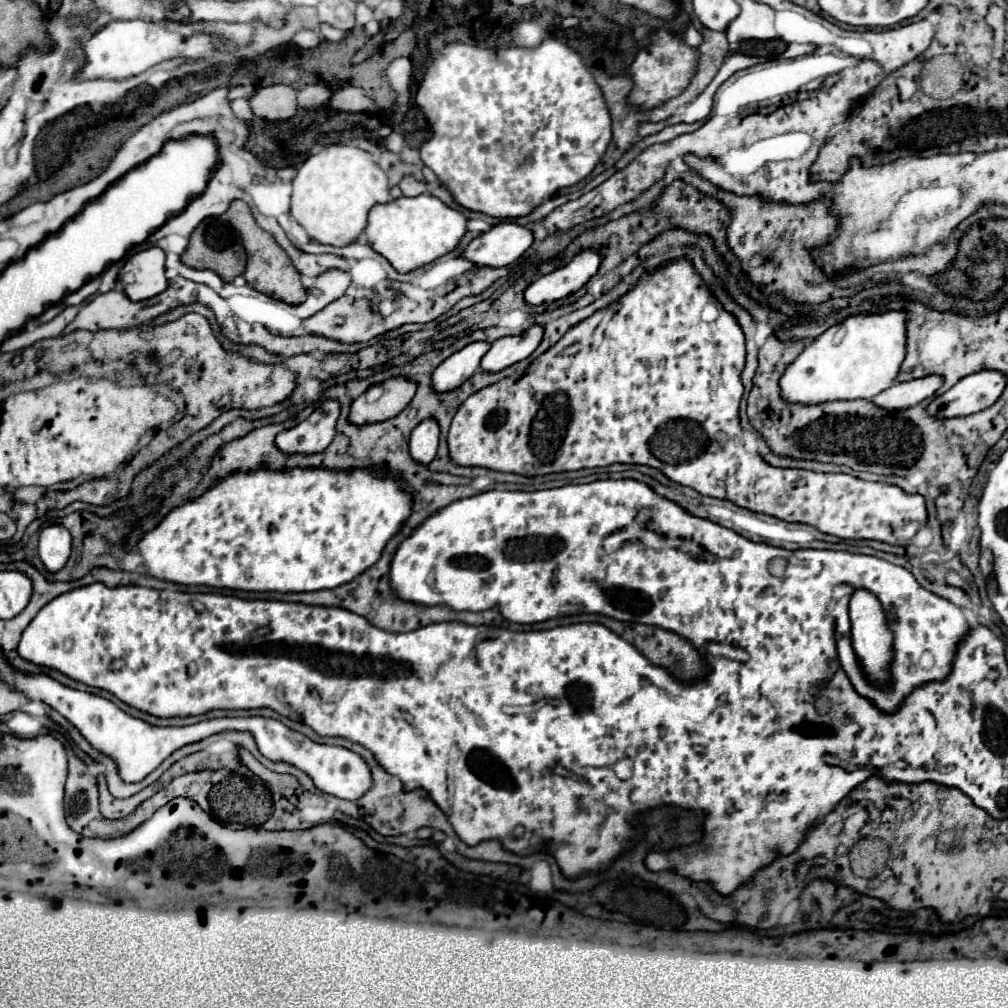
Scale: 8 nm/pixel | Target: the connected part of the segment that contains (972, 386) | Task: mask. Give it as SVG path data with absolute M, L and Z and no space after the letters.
M983 370L959 380L951 390L935 396L927 406L927 416L933 418L959 418L981 412L997 402L1005 388L1005 376L1001 372Z

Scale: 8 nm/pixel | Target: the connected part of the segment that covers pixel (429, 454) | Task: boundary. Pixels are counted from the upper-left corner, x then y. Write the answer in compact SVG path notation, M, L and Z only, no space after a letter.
M431 418L421 422L409 440L409 454L417 464L429 464L437 454L439 444L439 426Z

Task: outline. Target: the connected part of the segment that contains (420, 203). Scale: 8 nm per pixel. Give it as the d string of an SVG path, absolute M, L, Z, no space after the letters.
M421 194L415 198L401 196L393 202L373 206L365 228L365 234L373 250L385 256L389 264L401 274L423 268L433 260L453 252L459 240L465 236L465 232L467 232L467 218L429 194Z

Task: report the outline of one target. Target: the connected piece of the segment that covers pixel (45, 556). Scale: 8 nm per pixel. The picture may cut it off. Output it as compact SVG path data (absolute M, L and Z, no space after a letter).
M61 524L45 528L39 536L39 558L49 572L57 572L65 566L71 554L71 534Z

